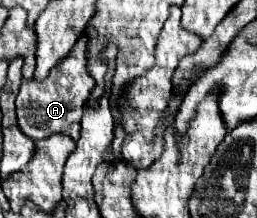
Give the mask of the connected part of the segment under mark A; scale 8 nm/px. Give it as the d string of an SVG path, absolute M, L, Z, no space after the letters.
M87 35L79 37L71 53L49 71L47 79L23 79L17 95L17 119L21 131L33 141L55 133L71 135L75 141L79 139L79 119L83 115L83 105L95 87L95 79L87 71L87 43Z

